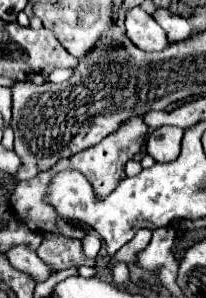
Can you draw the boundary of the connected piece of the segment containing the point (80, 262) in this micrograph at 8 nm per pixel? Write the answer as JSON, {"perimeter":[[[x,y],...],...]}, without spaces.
{"perimeter":[[[42,238],[38,246],[38,256],[52,268],[52,274],[74,268],[74,266],[96,266],[96,258],[87,258],[82,252],[82,242],[68,238]]]}

